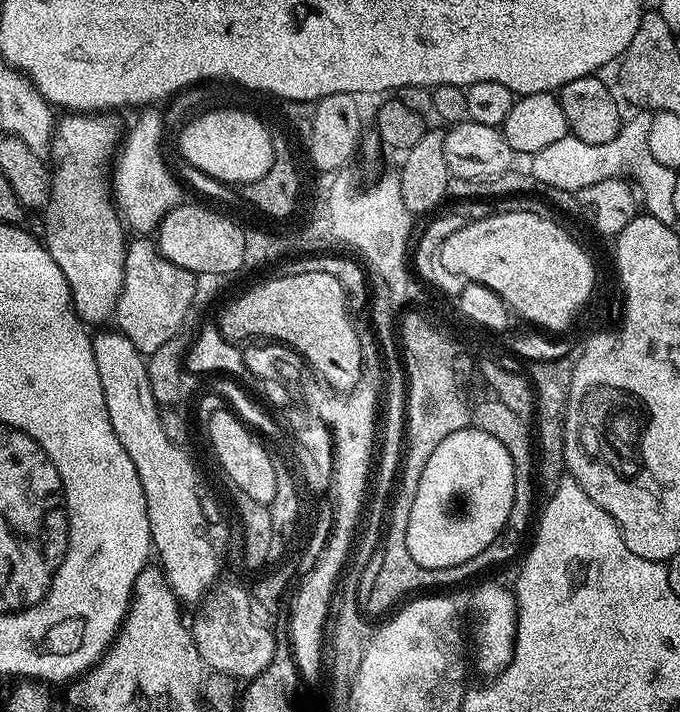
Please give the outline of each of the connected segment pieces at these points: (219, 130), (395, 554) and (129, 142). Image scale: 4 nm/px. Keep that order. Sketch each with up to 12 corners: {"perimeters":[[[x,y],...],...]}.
{"perimeters":[[[216,112],[182,129],[180,158],[224,184],[274,162],[264,128]],[[384,536],[368,588],[369,617],[391,613],[421,590],[460,584],[506,563],[516,544],[490,542],[460,567],[423,568],[406,540]],[[139,113],[114,156],[121,220],[152,234],[182,202],[160,143],[164,118]]]}

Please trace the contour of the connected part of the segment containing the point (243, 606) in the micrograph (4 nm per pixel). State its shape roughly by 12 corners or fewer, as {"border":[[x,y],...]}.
{"border":[[217,583],[190,624],[211,671],[247,682],[270,666],[276,632],[247,587]]}

